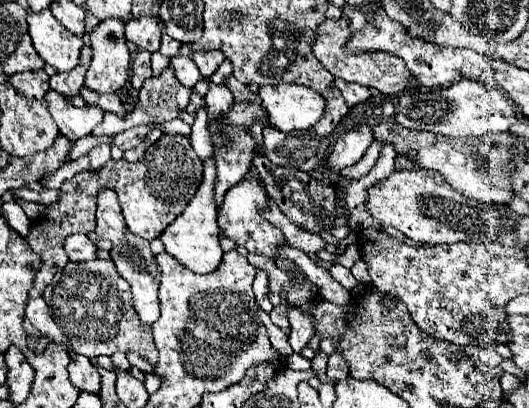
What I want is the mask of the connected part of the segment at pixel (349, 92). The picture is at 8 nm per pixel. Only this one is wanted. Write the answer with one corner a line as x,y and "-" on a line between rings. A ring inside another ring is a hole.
341,78
335,80
335,86
341,90
347,106
355,106
355,104
359,104
359,102
363,102
363,100
367,100
371,96
369,88
361,86
361,84
349,84
349,82
341,80

